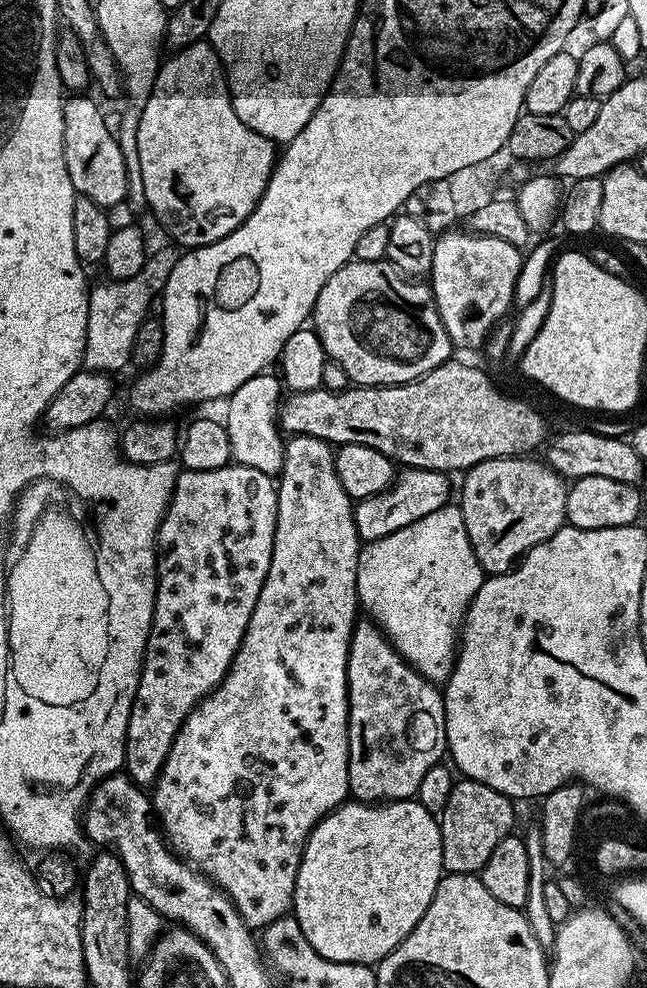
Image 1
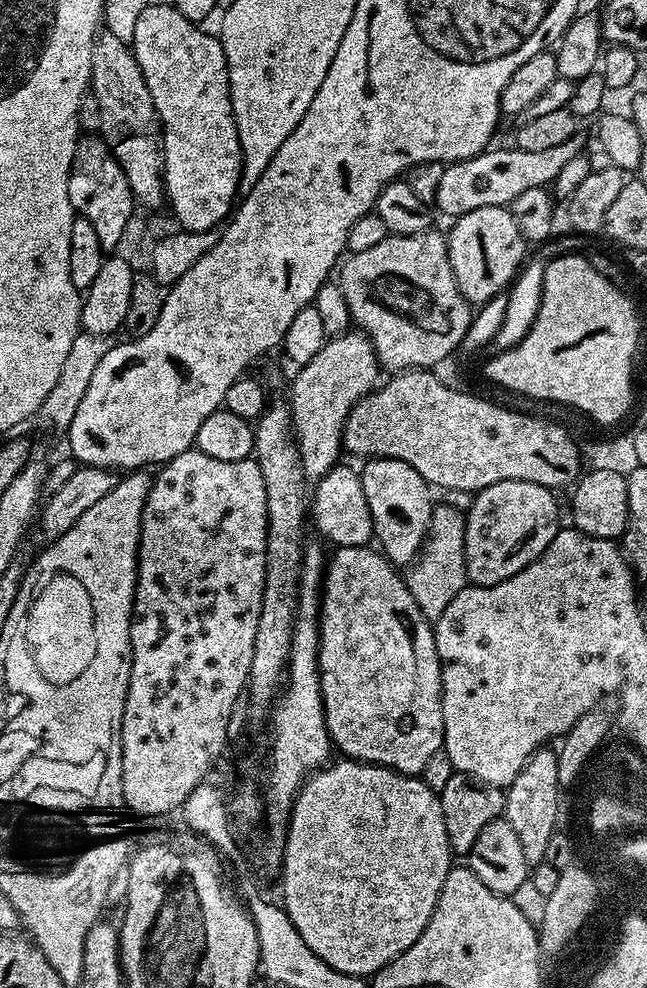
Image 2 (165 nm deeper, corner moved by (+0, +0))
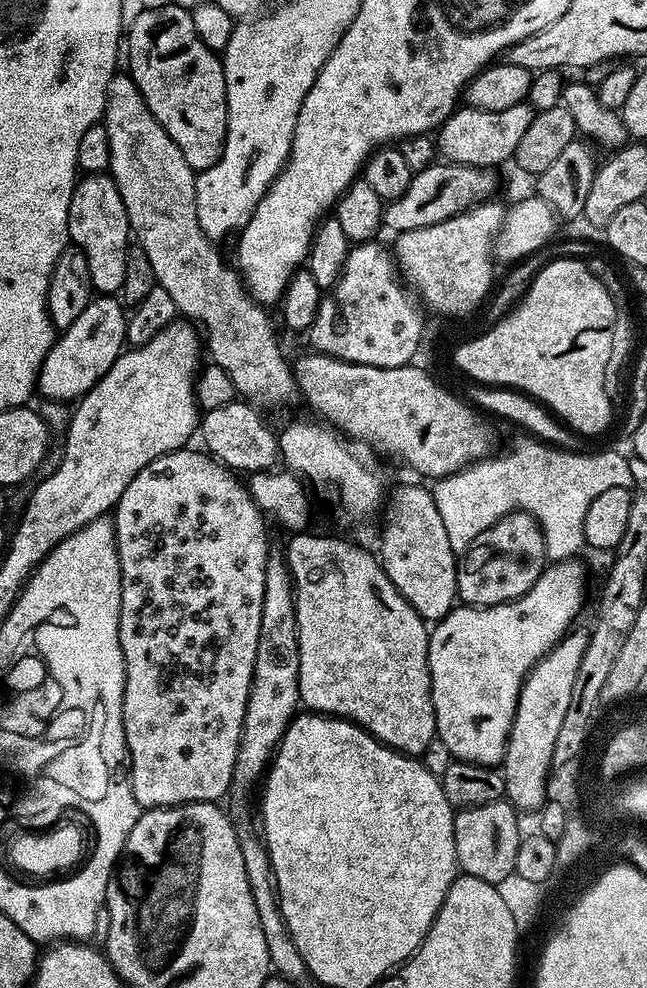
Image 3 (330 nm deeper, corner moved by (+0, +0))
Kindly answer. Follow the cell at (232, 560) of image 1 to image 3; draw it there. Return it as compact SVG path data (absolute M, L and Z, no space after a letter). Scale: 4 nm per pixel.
M185 446L185 447L183 447L183 448L179 448L179 449L178 449L178 450L177 450L177 451L176 451L176 452L171 452L171 453L170 453L170 454L162 454L162 458L154 458L154 462L150 462L150 466L146 466L146 467L145 467L145 468L143 468L143 469L142 469L142 470L138 470L138 474L134 474L134 478L133 478L133 479L132 479L132 481L131 481L131 482L130 482L130 486L126 486L126 490L122 490L122 498L121 498L121 499L120 499L120 501L118 501L118 502L117 502L117 504L116 504L116 506L115 506L115 509L114 509L114 523L115 523L115 526L116 526L116 545L117 545L117 546L118 546L118 558L119 558L119 559L120 559L120 573L121 573L121 574L122 574L122 606L121 606L121 607L120 607L120 625L119 625L119 626L118 626L118 638L119 638L119 639L120 639L120 645L121 645L121 646L122 646L122 658L123 658L123 659L124 659L124 741L125 741L125 742L126 742L126 746L127 746L127 747L128 747L128 762L129 762L129 765L130 765L130 779L131 779L131 781L132 781L132 793L133 793L133 794L134 794L134 798L135 798L135 799L136 799L136 801L137 801L137 802L138 802L138 803L140 803L140 806L141 806L141 809L144 809L144 810L147 810L147 809L149 809L149 808L171 808L171 807L172 807L172 805L174 805L174 804L203 804L203 803L205 803L205 802L216 802L216 801L219 801L219 800L220 800L220 799L221 799L221 798L220 798L220 797L219 797L219 796L224 796L224 797L227 797L227 796L228 796L228 795L229 795L229 792L230 792L230 789L231 789L231 787L232 787L232 775L233 775L233 774L234 774L234 762L235 762L235 761L236 761L236 759L237 759L237 758L238 758L238 750L239 750L239 749L240 749L240 735L241 735L241 734L242 734L242 724L243 724L243 722L244 722L244 715L245 715L245 714L246 714L246 702L247 702L247 701L248 701L248 695L249 695L249 694L250 694L250 686L251 686L251 685L252 685L252 679L253 679L253 678L254 678L254 660L255 660L255 659L256 659L256 658L258 658L258 630L262 630L262 600L263 600L263 598L264 598L264 595L265 595L265 594L266 594L266 562L267 562L267 561L268 561L268 558L269 558L269 555L270 555L270 549L268 549L268 532L267 532L267 530L266 530L266 529L264 529L264 524L265 524L265 525L266 525L266 517L265 517L265 515L264 515L264 513L263 513L263 512L261 512L261 511L260 511L260 508L259 508L259 507L258 507L258 506L257 506L257 504L256 504L256 503L255 503L255 502L254 502L254 498L253 498L253 497L252 497L252 496L251 496L251 495L250 495L250 493L249 493L249 492L248 492L248 489L247 489L247 487L246 487L246 484L245 484L245 481L244 481L244 480L243 480L243 479L241 479L241 477L240 477L240 476L239 476L239 475L237 475L237 473L236 473L236 472L235 472L235 471L233 471L233 469L231 469L231 468L229 468L229 467L227 467L227 466L225 466L225 465L223 465L223 464L221 464L221 463L220 463L220 461L219 461L219 460L217 460L217 459L215 459L215 458L213 458L213 457L212 457L212 456L211 456L211 455L209 455L209 453L208 453L208 452L207 452L207 451L204 451L204 450L199 450L199 451L200 451L200 452L191 452L191 450L190 450L190 449L191 449L191 447L188 447L188 446Z

